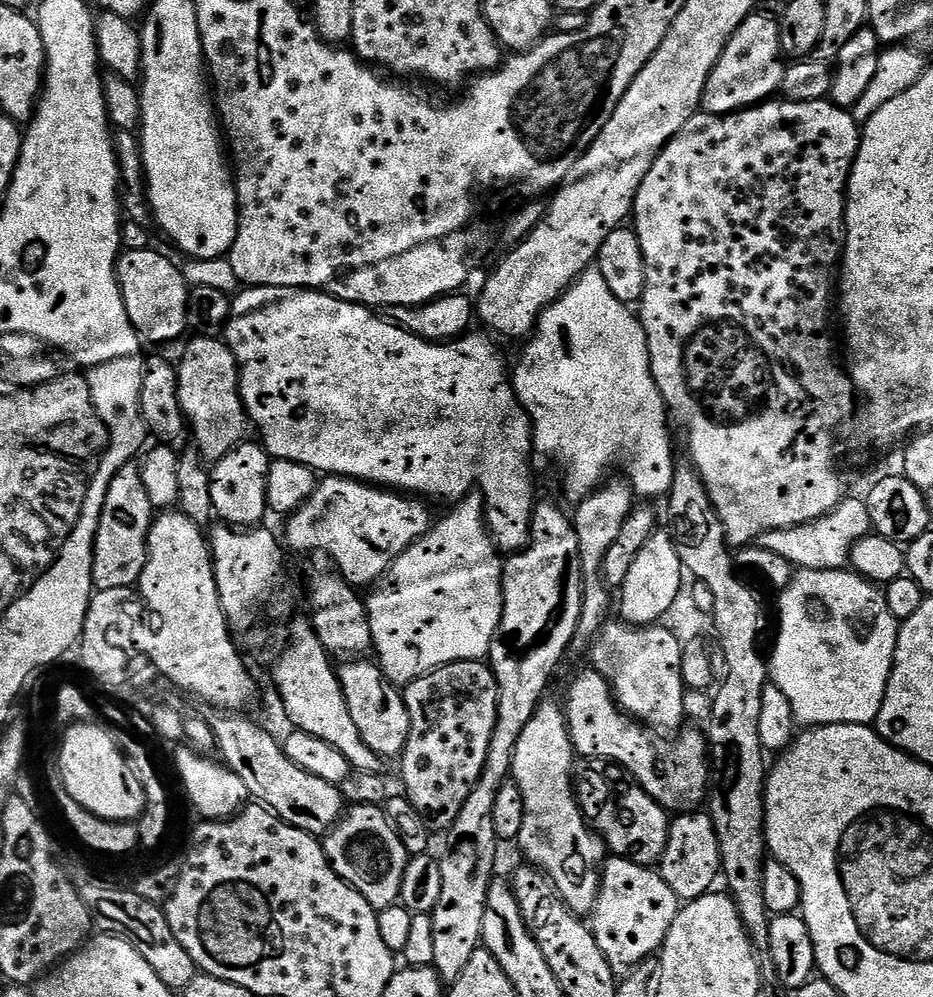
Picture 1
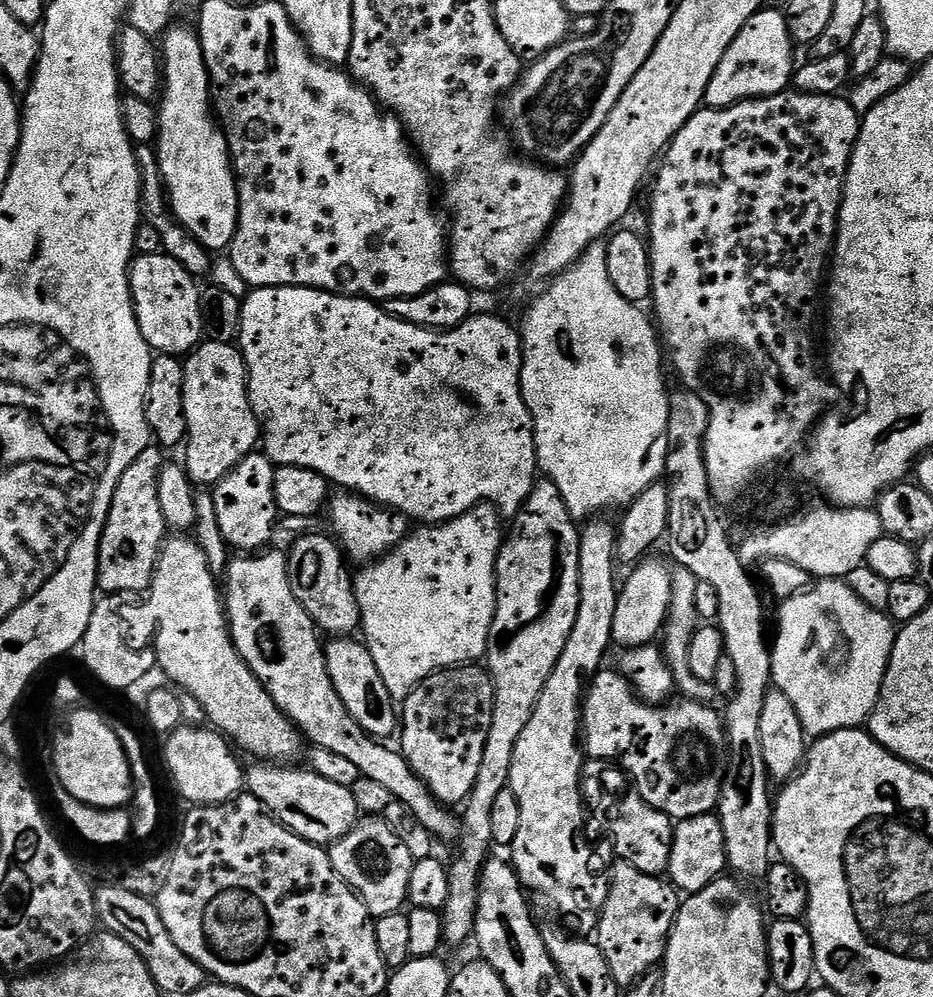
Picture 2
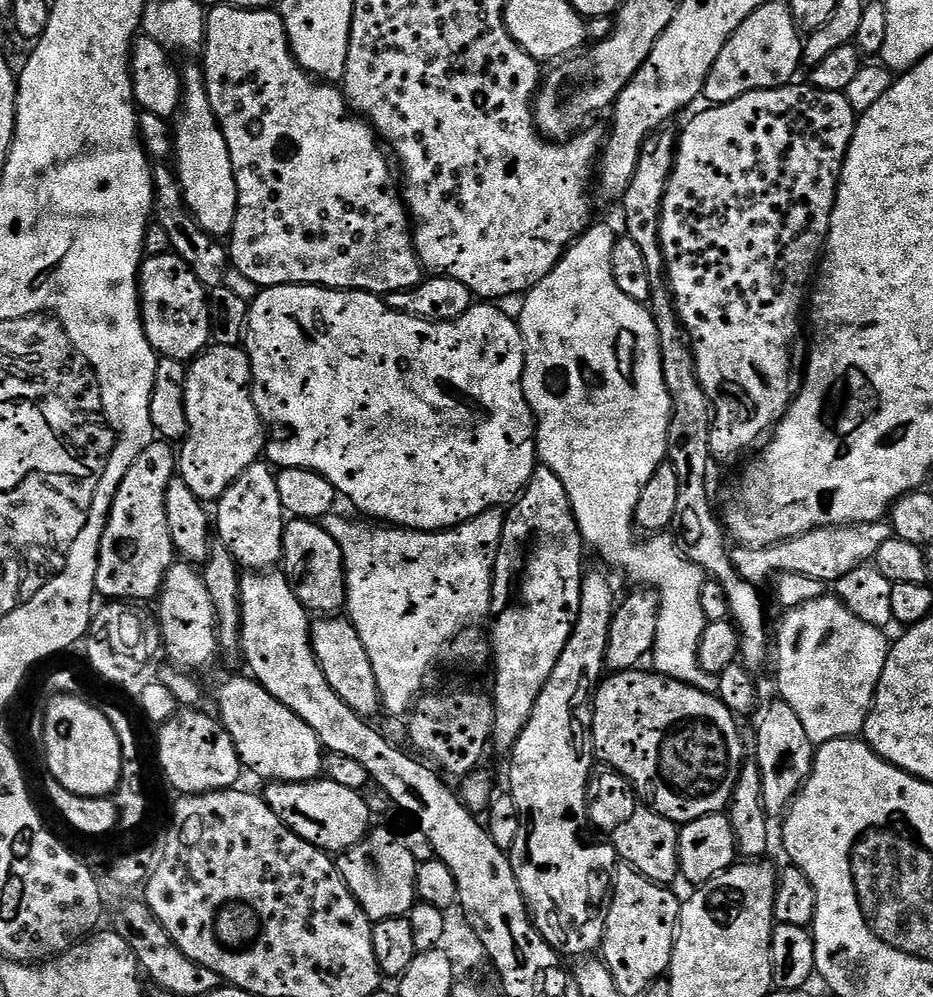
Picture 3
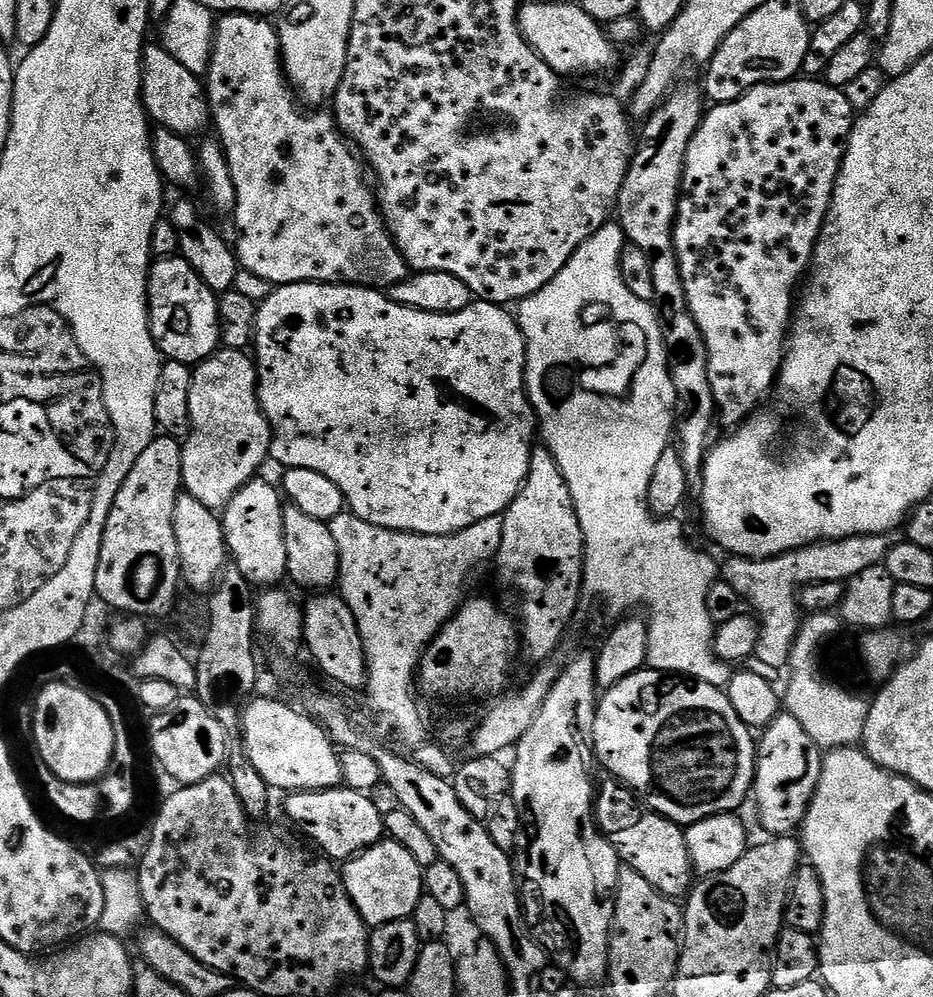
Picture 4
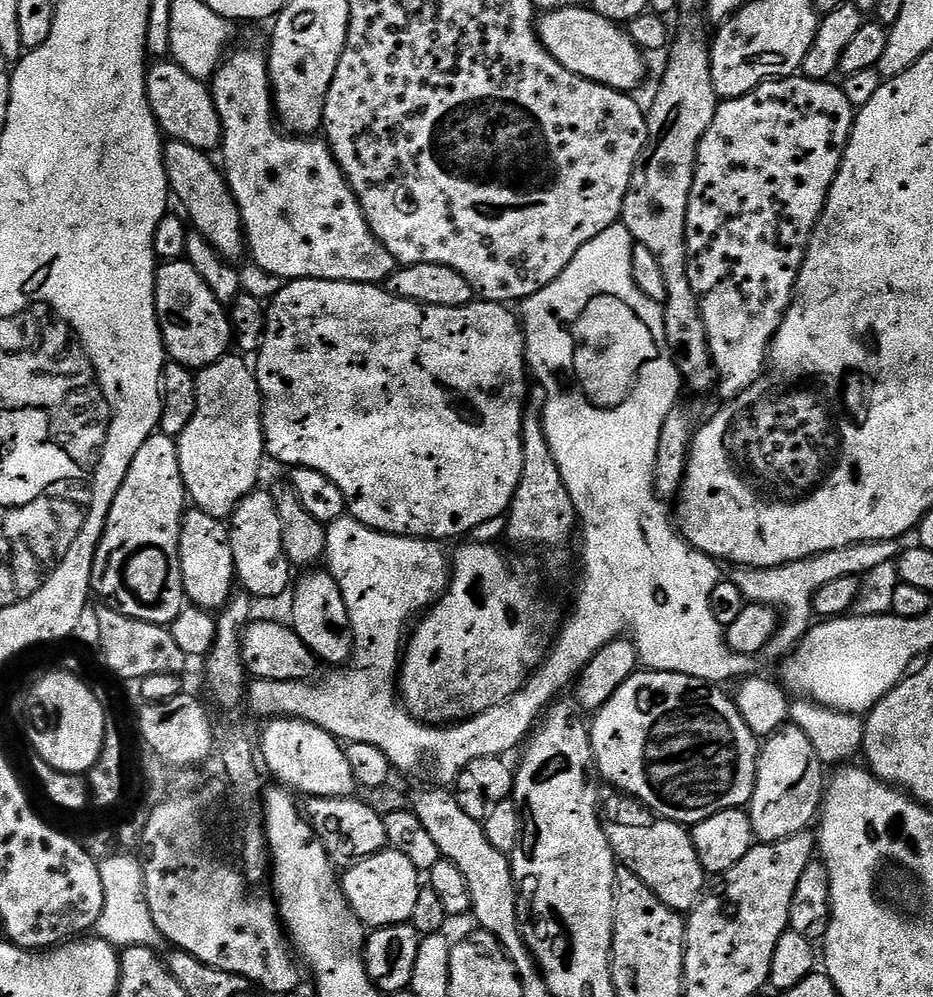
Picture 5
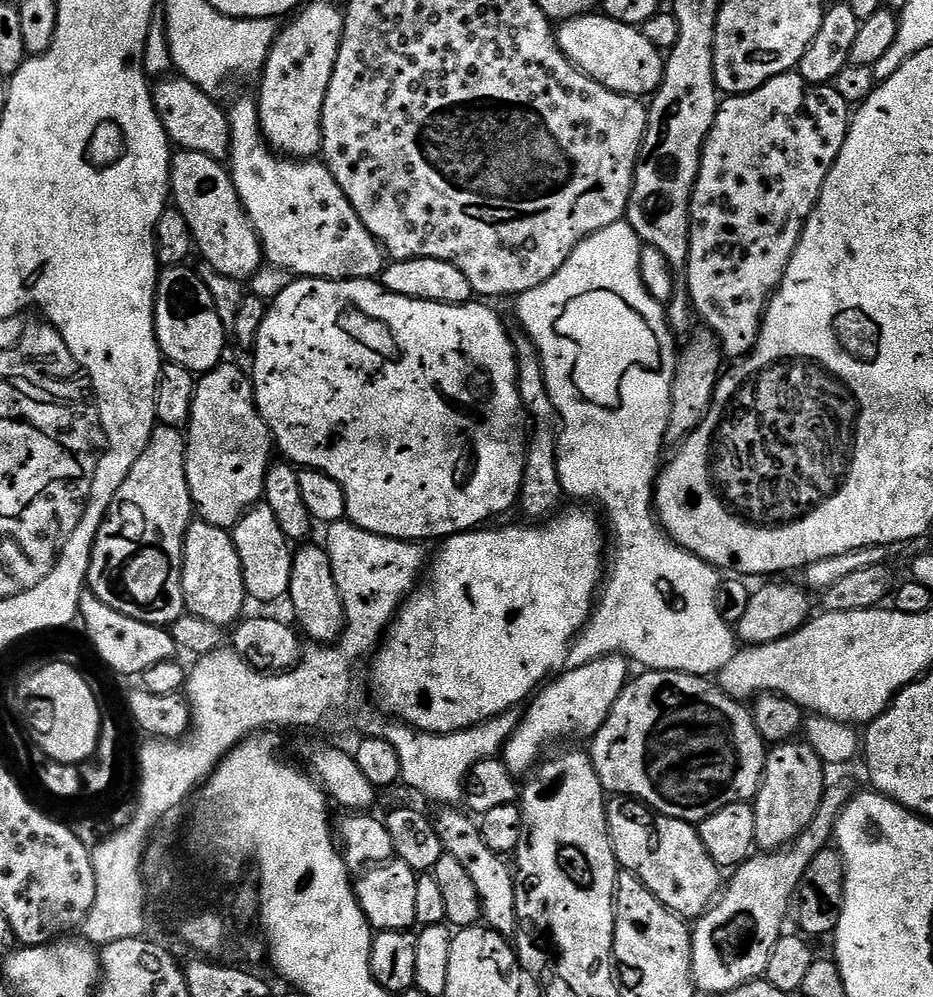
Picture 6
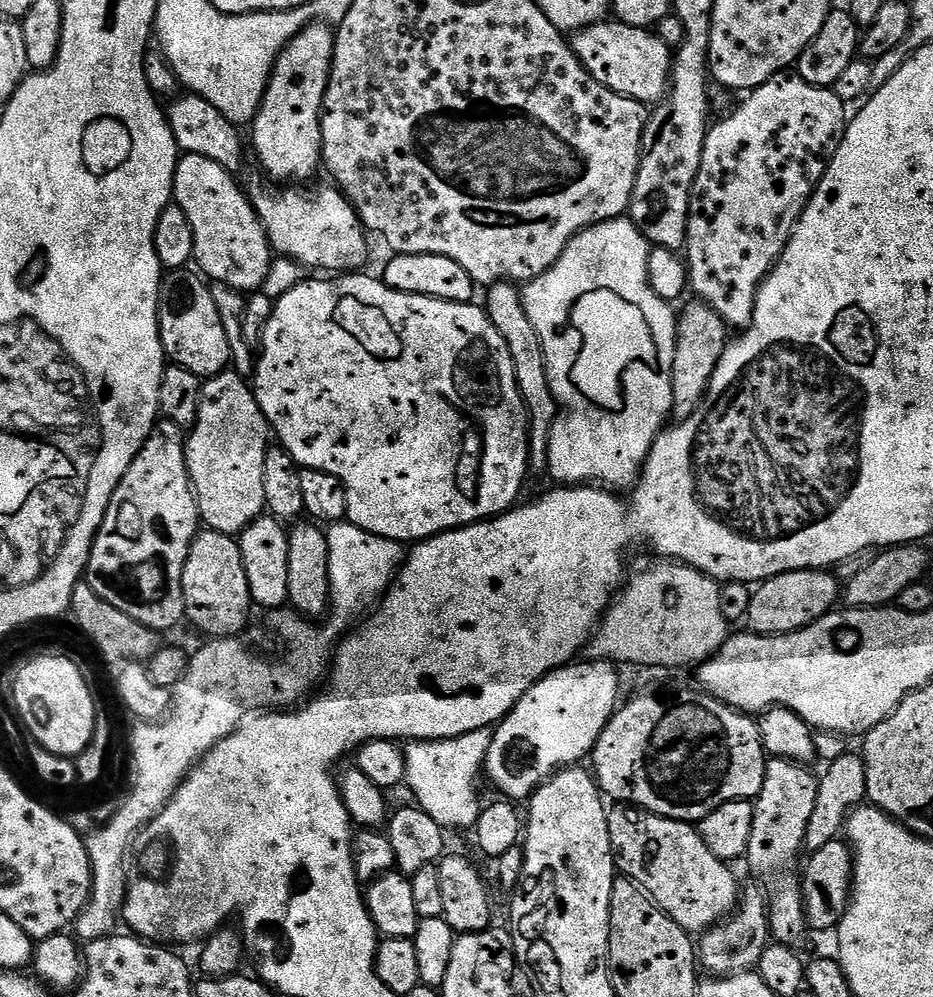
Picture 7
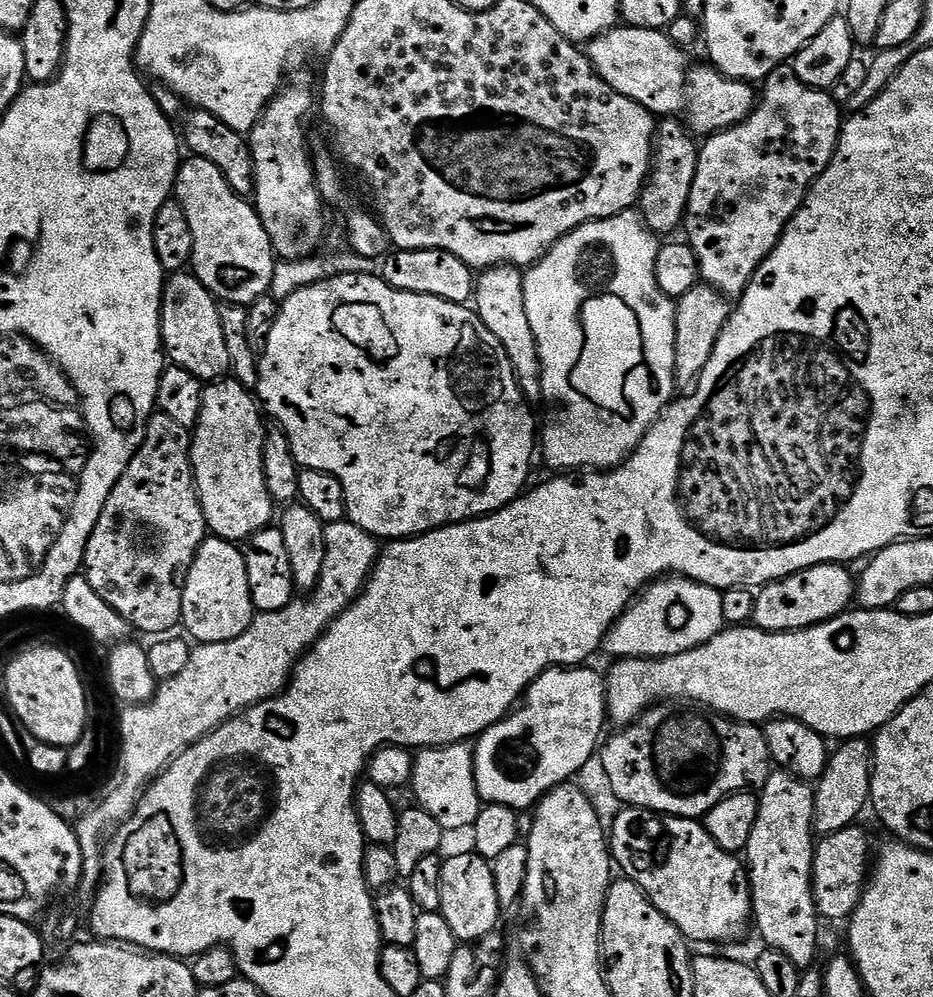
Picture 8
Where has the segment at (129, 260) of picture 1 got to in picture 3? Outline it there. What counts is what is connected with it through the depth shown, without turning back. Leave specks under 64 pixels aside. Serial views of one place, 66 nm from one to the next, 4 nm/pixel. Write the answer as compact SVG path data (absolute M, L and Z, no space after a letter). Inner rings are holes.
M175 254L149 256L140 266L140 317L144 320L144 333L150 346L160 356L169 356L175 360L191 361L209 347L212 339L212 323L208 313L208 292L206 285Z

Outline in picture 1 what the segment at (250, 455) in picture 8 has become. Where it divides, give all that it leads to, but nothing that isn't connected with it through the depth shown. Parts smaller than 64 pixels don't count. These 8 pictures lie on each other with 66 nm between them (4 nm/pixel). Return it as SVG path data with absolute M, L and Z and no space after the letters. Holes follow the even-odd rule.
M211 336L192 338L184 352L184 361L179 361L178 371L180 405L190 425L190 432L196 435L195 451L199 452L204 462L221 460L226 454L230 454L230 450L245 443L244 431L250 428L248 413L244 410L244 399L240 397L240 365L236 363L236 355L229 350L223 339Z

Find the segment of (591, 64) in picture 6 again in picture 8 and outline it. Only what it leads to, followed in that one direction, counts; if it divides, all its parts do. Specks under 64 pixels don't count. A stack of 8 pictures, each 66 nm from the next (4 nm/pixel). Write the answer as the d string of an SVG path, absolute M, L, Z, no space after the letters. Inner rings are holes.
M617 26L601 36L587 41L586 55L594 66L594 70L618 94L638 102L647 110L660 118L676 118L681 116L689 132L696 138L715 136L728 128L735 128L749 116L758 103L758 92L751 83L742 80L731 80L723 76L711 66L691 68L688 65L685 49L674 46L674 42L663 31L655 32L645 28L629 28Z

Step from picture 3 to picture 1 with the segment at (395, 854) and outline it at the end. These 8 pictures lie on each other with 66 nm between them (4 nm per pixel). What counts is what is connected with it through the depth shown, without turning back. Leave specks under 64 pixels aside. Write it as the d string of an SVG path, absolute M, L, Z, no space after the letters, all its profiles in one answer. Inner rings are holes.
M361 804L349 807L336 823L336 827L323 837L322 843L324 853L335 872L347 884L354 886L361 900L366 901L373 910L393 907L399 901L402 874L410 857L383 807Z

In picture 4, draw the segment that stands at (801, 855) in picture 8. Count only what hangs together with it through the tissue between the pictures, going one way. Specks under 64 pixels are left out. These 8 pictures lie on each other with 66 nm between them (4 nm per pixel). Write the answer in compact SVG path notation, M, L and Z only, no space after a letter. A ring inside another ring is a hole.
M781 711L779 716L770 722L768 727L759 733L756 745L756 783L754 785L754 800L756 796L756 812L760 815L760 824L768 831L769 837L787 836L795 833L804 822L810 802L816 793L822 750L802 728L801 723L787 711Z

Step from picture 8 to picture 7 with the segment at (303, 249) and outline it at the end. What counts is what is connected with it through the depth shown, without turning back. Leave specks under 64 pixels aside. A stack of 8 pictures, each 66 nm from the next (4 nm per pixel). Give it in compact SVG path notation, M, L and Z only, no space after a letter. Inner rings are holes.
M313 22L308 27L303 28L295 38L293 38L288 45L281 50L279 58L276 60L276 64L272 68L272 77L268 79L268 89L266 94L262 98L260 108L256 112L256 118L250 125L250 131L252 131L252 144L250 140L250 148L256 151L256 160L264 167L264 172L269 176L269 181L275 182L280 186L304 186L316 176L316 171L321 171L322 161L324 159L324 151L322 150L322 126L320 125L320 115L324 109L324 99L326 98L326 86L330 82L330 70L332 69L332 45L334 43L334 32L327 23Z

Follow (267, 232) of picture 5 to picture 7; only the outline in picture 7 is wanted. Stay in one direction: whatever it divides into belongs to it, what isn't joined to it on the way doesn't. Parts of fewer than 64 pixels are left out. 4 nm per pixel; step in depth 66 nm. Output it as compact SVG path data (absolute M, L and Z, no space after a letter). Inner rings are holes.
M264 184L250 188L250 199L262 226L268 232L273 253L297 260L308 270L321 268L324 274L352 274L363 269L360 267L368 260L369 237L360 223L360 216L339 188L329 186L307 192L309 189L304 186L288 186L277 190Z

